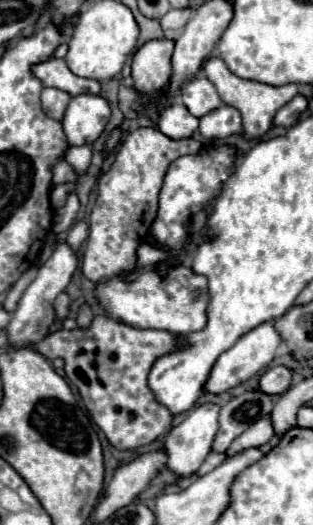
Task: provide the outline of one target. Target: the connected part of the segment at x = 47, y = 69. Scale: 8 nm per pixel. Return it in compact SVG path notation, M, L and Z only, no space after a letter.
M51 57L49 61L35 65L33 73L45 87L55 87L55 89L67 91L73 97L81 95L81 93L99 95L99 91L101 91L99 81L77 77L75 73L71 73L71 69L65 65L65 61L57 59L57 57Z

